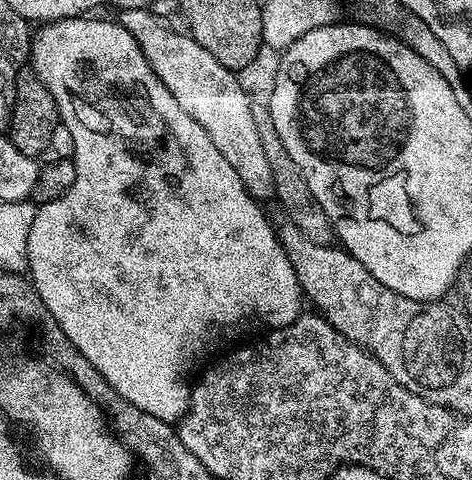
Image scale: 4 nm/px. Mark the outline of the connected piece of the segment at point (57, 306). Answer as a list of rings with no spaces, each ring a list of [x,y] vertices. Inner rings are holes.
[[[96,16],[58,18],[43,23],[30,42],[31,69],[36,71],[42,84],[46,84],[50,96],[54,96],[60,122],[70,128],[70,136],[74,136],[72,158],[76,164],[76,175],[74,184],[61,198],[36,206],[34,224],[30,224],[28,237],[27,273],[50,316],[54,316],[62,332],[74,344],[74,348],[82,352],[93,370],[106,376],[106,380],[119,392],[123,401],[158,420],[176,424],[188,410],[188,399],[192,397],[193,387],[190,376],[197,373],[196,365],[203,358],[211,359],[211,354],[219,346],[226,345],[231,338],[240,338],[244,333],[259,335],[261,332],[281,330],[296,322],[302,313],[300,281],[280,242],[277,227],[268,223],[268,218],[260,207],[263,205],[242,184],[230,160],[226,160],[226,156],[214,148],[214,140],[210,140],[206,128],[202,128],[202,124],[198,124],[198,120],[194,120],[194,116],[190,116],[190,112],[186,112],[182,104],[174,100],[170,88],[162,84],[140,51],[136,37],[119,21],[107,22],[104,18],[92,17]]]

